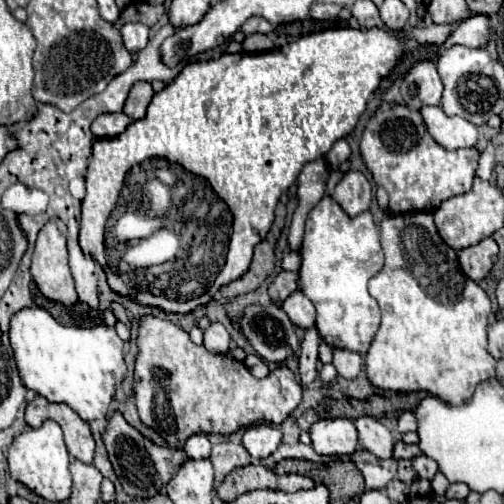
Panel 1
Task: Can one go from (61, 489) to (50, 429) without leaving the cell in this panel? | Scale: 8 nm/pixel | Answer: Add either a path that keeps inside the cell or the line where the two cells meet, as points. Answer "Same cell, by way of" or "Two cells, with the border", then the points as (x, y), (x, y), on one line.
Same cell, by way of (55, 459)

